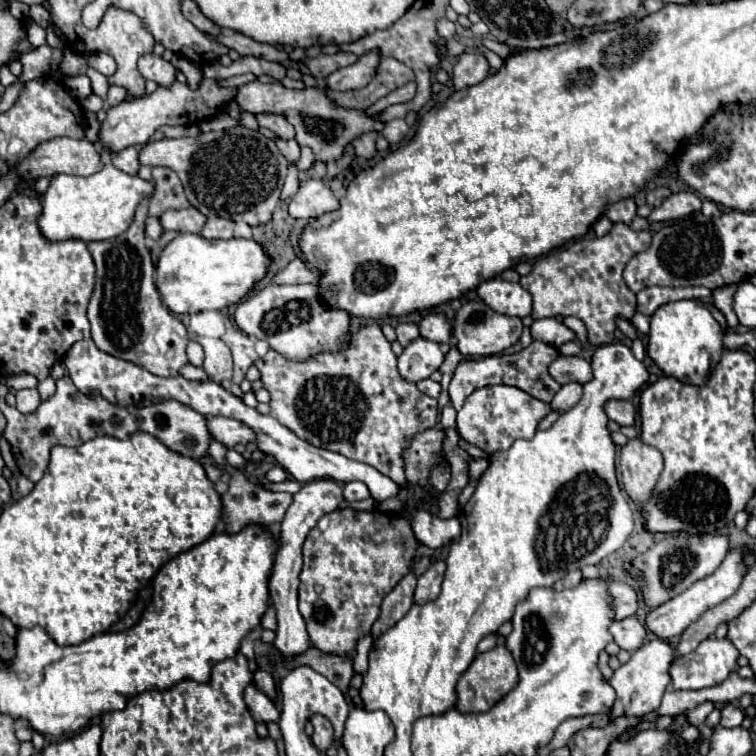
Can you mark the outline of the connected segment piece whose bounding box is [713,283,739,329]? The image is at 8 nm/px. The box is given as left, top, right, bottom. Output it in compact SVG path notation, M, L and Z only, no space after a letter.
M733 283L733 285L725 285L725 287L719 287L719 289L713 291L715 307L725 315L729 329L735 329L735 327L739 325L737 315L735 315L735 311L733 311L733 295L735 295L737 287L739 287L739 283Z

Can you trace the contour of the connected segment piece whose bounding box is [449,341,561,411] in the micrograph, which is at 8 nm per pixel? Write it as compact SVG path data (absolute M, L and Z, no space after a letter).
M533 341L527 349L513 353L513 355L491 355L491 357L485 357L479 361L461 361L453 379L451 379L451 385L449 385L451 403L459 411L463 407L463 401L475 389L481 389L485 385L513 385L513 387L527 391L535 399L551 401L561 385L547 373L547 367L557 357L559 357L559 351L553 345L547 345L543 341Z

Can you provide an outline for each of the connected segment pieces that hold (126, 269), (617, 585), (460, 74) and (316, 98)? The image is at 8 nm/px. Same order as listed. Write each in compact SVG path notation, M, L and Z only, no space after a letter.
M149 195L139 203L131 227L115 237L113 241L89 243L89 253L97 267L95 291L89 301L87 317L91 323L91 339L97 349L131 361L153 375L177 377L179 369L189 363L185 355L187 331L183 323L167 311L153 281L153 261L149 249L145 247L145 217L147 217Z
M621 581L609 583L609 593L615 597L615 619L625 619L627 615L635 615L639 609L639 593Z
M463 53L453 67L455 89L465 89L481 83L489 75L489 61L483 53Z
M247 83L237 89L235 101L243 111L249 113L273 113L273 115L283 115L297 131L297 141L299 145L311 147L315 153L317 161L333 161L343 155L343 149L347 143L351 143L355 137L369 129L383 129L383 123L377 117L367 117L363 111L351 111L351 109L341 109L333 101L327 99L327 95L319 89L305 87L303 91L299 89L287 89L281 83Z

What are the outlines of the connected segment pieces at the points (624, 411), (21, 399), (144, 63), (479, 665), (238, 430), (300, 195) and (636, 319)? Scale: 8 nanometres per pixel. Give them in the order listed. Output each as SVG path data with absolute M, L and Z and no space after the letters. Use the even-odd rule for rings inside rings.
M609 401L605 405L609 419L617 421L619 425L633 425L635 423L635 407L631 401Z
M21 389L15 393L15 397L17 397L17 409L21 413L33 413L41 403L37 389Z
M143 55L139 59L139 73L149 79L149 81L155 81L157 85L161 87L169 87L173 81L175 81L175 69L169 61L161 59L159 55Z
M497 645L487 653L479 653L469 669L457 683L457 709L461 713L485 713L499 703L519 683L519 671L511 651L505 645Z
M209 417L207 419L209 431L215 441L223 443L225 447L233 447L237 443L255 443L255 431L245 423L231 419L231 417Z
M307 179L299 185L299 191L289 201L289 215L299 219L315 219L321 213L335 211L339 201L331 193L329 185L321 179Z
M636 313L631 319L632 325L642 334L647 334L650 329L650 317L641 313Z

